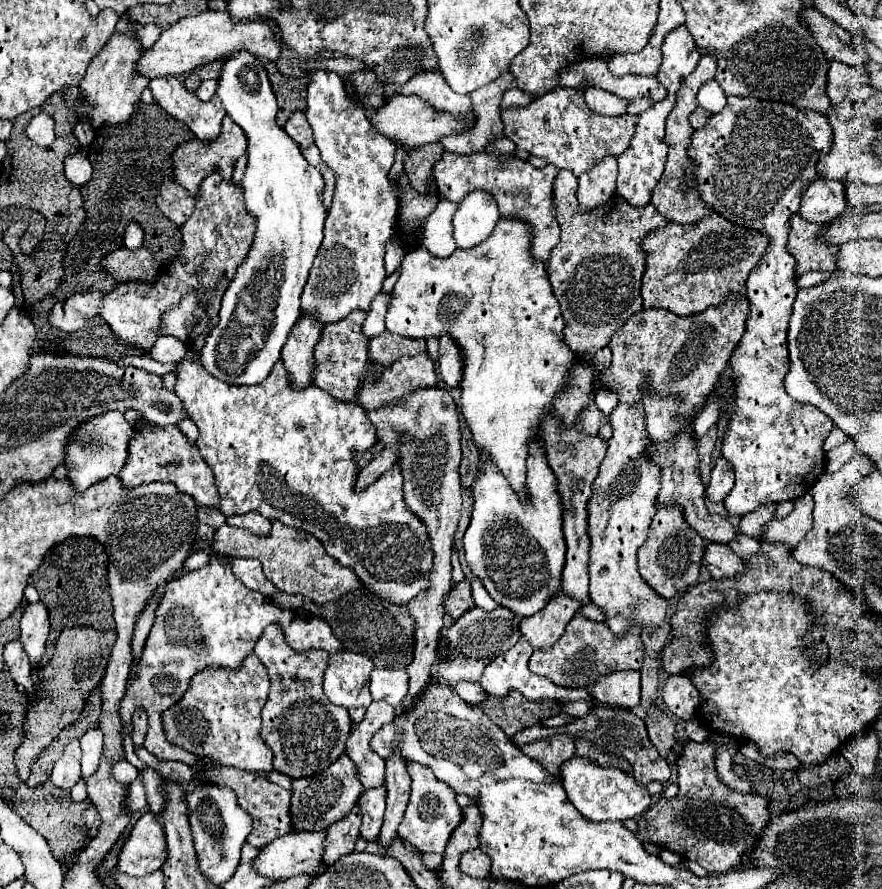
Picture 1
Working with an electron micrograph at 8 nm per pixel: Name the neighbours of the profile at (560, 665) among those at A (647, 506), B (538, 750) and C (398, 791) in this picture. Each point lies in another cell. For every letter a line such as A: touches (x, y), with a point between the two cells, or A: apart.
A: touches (624, 633)
B: apart
C: apart

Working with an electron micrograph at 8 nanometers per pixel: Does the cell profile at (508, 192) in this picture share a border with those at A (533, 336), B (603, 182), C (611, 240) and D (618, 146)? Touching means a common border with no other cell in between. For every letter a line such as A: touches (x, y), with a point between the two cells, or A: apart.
A: touches (532, 235)
B: apart
C: touches (556, 217)
D: touches (554, 166)

